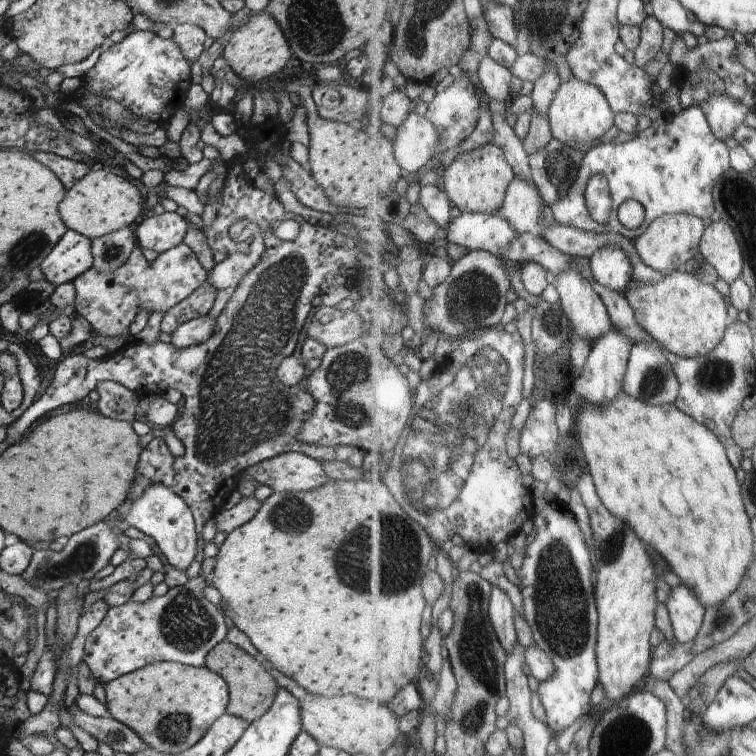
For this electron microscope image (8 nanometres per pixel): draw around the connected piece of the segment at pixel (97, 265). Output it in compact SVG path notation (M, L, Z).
M130 227L92 239L93 268L104 274L115 272L126 264L136 246L135 232Z

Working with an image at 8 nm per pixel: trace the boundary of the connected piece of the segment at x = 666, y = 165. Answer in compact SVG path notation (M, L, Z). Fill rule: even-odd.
M694 104L692 107L684 110L682 114L668 114L668 126L666 126L666 118L662 116L653 123L650 130L638 134L629 143L615 144L611 142L592 148L584 160L581 176L578 178L576 185L572 188L570 194L561 199L552 208L558 223L571 225L584 231L595 231L598 233L618 232L636 242L646 234L648 228L653 223L656 223L656 220L669 213L691 213L704 219L712 219L717 212L716 186L720 178L732 168L734 168L733 149L716 135L705 109ZM600 173L604 173L610 180L613 198L615 199L612 219L606 224L600 224L600 222L596 222L592 218L590 208L588 208L588 200L586 200L586 190L589 190L593 176ZM631 199L640 200L647 209L646 223L640 229L627 228L620 221L618 212Z

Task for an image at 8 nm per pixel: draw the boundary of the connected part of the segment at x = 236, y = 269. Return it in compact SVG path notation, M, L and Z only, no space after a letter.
M254 240L248 248L248 252L238 252L228 256L228 259L216 264L216 267L208 273L208 281L218 291L222 291L238 284L247 276L252 268L259 264L264 253L263 240Z

